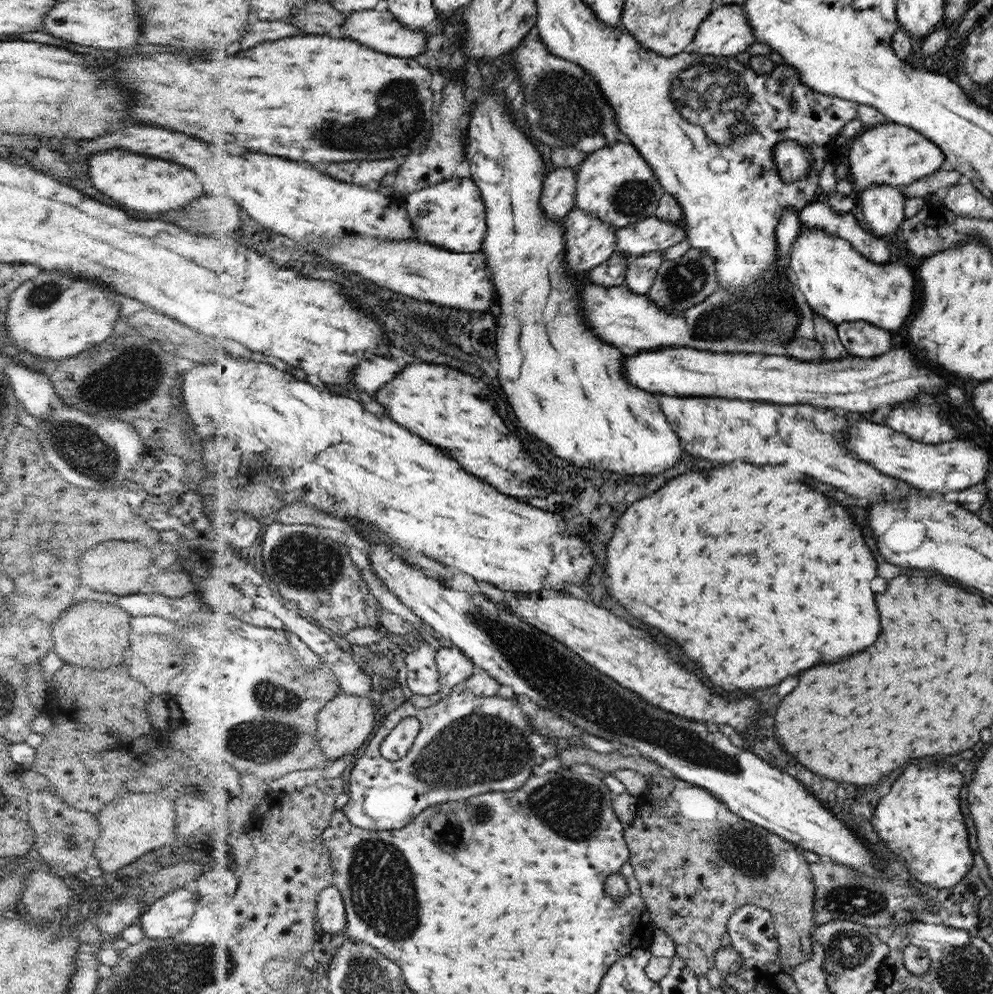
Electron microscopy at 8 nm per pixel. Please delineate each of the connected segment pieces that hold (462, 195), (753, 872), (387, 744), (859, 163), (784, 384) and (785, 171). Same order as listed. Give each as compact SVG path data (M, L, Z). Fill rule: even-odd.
M471 177L450 179L436 186L418 190L403 201L412 222L416 224L416 236L423 243L433 244L454 252L480 251L487 238L487 211L479 186Z
M654 774L648 778L647 789L637 798L637 814L634 821L628 824L627 828L627 844L631 849L631 860L629 863L634 867L634 876L639 882L641 897L646 902L648 915L647 920L653 924L655 928L664 930L675 946L675 954L678 954L686 967L698 977L706 977L709 969L715 964L715 954L720 948L731 945L730 930L727 928L727 923L731 920L731 915L739 908L747 905L755 905L760 908L768 909L771 916L774 918L776 932L780 944L779 958L784 965L795 967L812 958L812 931L815 929L815 881L811 872L810 865L806 862L804 856L797 852L797 846L791 841L786 841L784 837L769 832L767 828L762 828L760 825L747 821L720 801L718 797L712 796L711 792L702 790L699 785L694 786L690 782L674 777L664 776L664 774Z
M406 717L383 741L383 755L388 760L400 760L410 754L420 732L422 721L418 717Z
M891 121L869 128L848 143L844 152L847 153L850 163L848 178L853 182L854 190L860 193L876 184L892 184L902 188L946 167L946 158L939 145L928 140L928 137L916 129Z
M668 347L659 352L640 352L623 360L627 380L635 388L652 395L678 397L712 397L740 400L772 400L776 404L813 404L817 407L835 409L841 413L871 412L884 404L893 405L927 394L932 398L944 399L948 380L922 368L914 362L908 350L887 351L876 358L847 357L832 361L800 361L784 355L762 356L762 354L717 354L690 347Z
M796 140L780 142L775 148L775 162L782 181L788 183L804 179L812 172L811 152Z

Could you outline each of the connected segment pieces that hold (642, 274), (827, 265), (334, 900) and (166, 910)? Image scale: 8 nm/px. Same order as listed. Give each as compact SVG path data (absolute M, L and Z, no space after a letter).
M664 251L648 252L635 257L628 265L624 284L634 293L648 294L662 261L664 261Z
M803 229L791 250L791 273L797 291L816 314L837 325L864 321L881 329L896 330L914 310L916 282L902 262L876 264L856 251L851 241L826 229Z
M332 885L319 897L318 920L326 936L330 938L349 926L347 905L341 891L340 888Z
M192 885L175 889L164 898L158 898L139 917L145 936L163 939L186 928L198 900L198 893Z

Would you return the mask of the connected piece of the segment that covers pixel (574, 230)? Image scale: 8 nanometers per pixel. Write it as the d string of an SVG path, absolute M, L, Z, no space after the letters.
M575 208L562 222L568 242L565 263L572 272L588 275L617 250L617 229L590 212Z

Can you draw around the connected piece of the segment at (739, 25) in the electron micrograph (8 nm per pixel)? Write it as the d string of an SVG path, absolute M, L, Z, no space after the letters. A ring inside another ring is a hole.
M740 4L718 6L699 27L699 35L687 48L691 54L732 56L752 46L755 30L750 26L746 10Z

